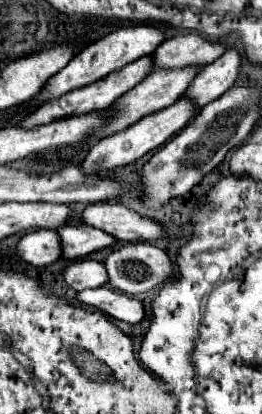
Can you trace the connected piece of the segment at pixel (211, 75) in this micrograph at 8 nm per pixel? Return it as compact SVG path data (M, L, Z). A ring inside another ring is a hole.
M227 50L221 58L203 66L195 74L195 80L191 80L183 98L193 102L193 106L201 110L203 106L207 106L233 86L239 74L239 64L241 56L235 50Z

